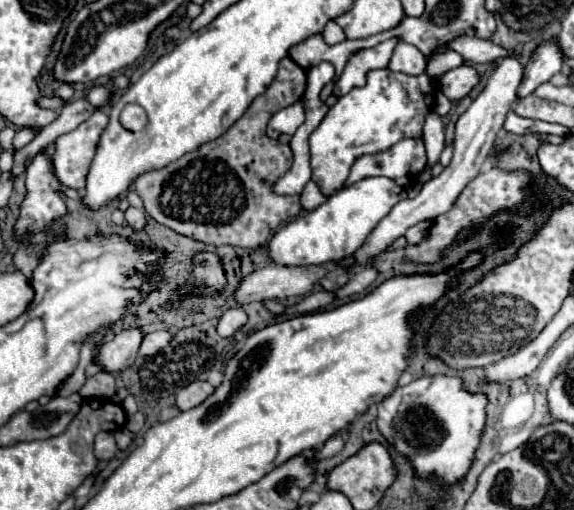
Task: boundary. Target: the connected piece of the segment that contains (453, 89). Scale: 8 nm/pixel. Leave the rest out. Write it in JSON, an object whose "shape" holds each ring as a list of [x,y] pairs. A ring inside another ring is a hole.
{"shape":[[[461,65],[461,67],[455,67],[449,73],[445,73],[439,79],[439,87],[449,101],[459,101],[477,85],[477,81],[479,81],[477,71],[467,65]]]}

